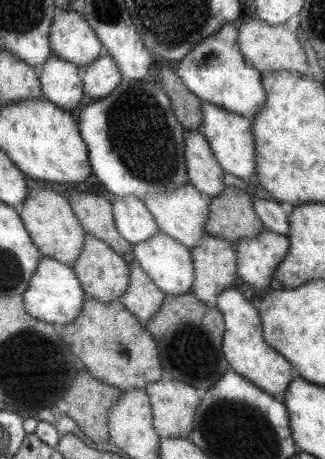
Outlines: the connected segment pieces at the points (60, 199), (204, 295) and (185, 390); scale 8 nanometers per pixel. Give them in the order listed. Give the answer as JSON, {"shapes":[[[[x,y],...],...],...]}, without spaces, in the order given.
{"shapes":[[[[39,185],[29,188],[29,195],[25,195],[25,201],[18,208],[20,219],[28,230],[32,242],[39,249],[43,257],[51,257],[73,266],[77,262],[77,256],[81,254],[84,246],[85,232],[76,213],[63,195]]],[[[205,235],[190,248],[195,276],[190,292],[208,306],[216,306],[223,289],[237,282],[236,250],[221,237]]],[[[157,380],[146,386],[143,391],[147,393],[149,405],[152,410],[152,423],[156,434],[164,439],[165,437],[189,438],[189,431],[193,430],[193,416],[196,407],[200,404],[201,393],[195,388],[177,382],[177,380]]]]}

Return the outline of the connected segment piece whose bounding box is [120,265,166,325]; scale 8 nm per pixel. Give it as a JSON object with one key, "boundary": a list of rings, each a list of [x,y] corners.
{"boundary":[[[140,265],[129,267],[129,286],[125,289],[125,294],[121,295],[120,301],[141,324],[147,325],[149,319],[155,316],[165,296]]]}

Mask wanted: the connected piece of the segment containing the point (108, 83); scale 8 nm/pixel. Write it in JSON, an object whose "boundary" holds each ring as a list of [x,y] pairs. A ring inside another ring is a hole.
{"boundary":[[[103,53],[89,65],[83,67],[84,91],[89,100],[101,99],[119,84],[116,61]]]}

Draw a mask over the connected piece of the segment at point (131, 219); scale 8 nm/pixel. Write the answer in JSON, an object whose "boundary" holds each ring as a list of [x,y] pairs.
{"boundary":[[[133,195],[115,197],[112,210],[117,232],[131,245],[149,239],[160,230],[144,201]]]}

